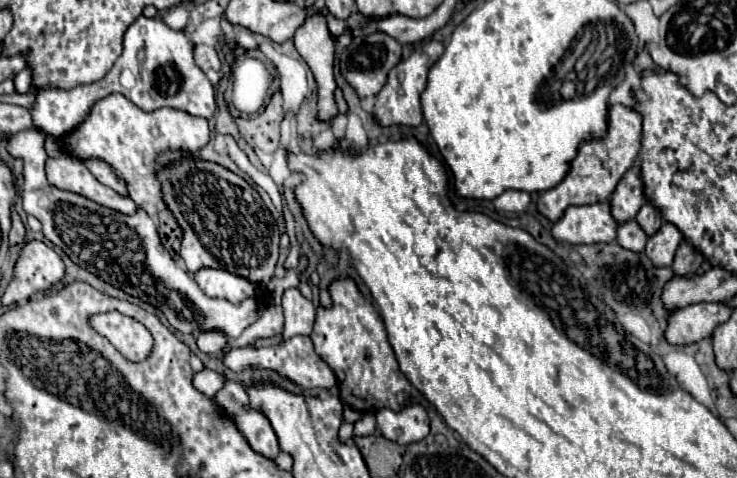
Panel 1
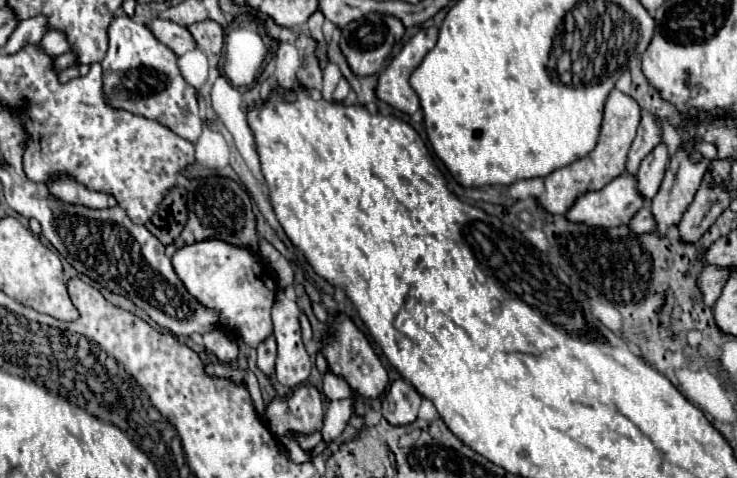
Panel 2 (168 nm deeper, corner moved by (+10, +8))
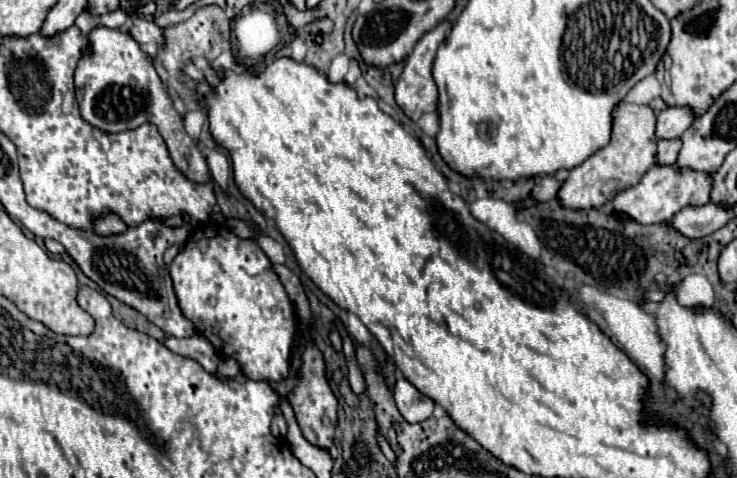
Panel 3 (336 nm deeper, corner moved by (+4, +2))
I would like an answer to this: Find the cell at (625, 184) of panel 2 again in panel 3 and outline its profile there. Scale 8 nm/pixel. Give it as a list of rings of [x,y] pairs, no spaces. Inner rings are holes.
[[[653,165],[637,185],[621,189],[611,199],[611,207],[615,213],[625,213],[633,221],[639,221],[641,225],[655,225],[655,223],[663,223],[663,221],[671,219],[685,205],[709,203],[711,183],[713,183],[713,179],[707,173],[697,173],[697,171],[689,171],[689,169],[677,171],[675,167]]]

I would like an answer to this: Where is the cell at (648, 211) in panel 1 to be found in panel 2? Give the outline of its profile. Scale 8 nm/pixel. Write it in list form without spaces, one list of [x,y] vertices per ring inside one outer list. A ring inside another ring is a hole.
[[[659,143],[639,165],[637,179],[641,187],[641,195],[645,199],[653,199],[657,187],[661,185],[661,175],[665,175],[665,167],[669,163],[669,149],[665,143]]]

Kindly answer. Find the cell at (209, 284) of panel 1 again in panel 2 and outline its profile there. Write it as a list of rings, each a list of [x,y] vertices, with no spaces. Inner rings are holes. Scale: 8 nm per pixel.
[[[209,237],[177,249],[171,263],[185,289],[203,307],[219,313],[221,329],[229,331],[249,347],[257,347],[261,341],[273,335],[271,307],[275,303],[277,285],[263,261],[255,253],[231,245],[227,241]]]

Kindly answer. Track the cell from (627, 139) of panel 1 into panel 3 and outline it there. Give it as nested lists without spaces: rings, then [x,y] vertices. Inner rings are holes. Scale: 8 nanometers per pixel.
[[[621,101],[613,109],[613,131],[607,147],[599,149],[591,155],[583,165],[571,169],[569,177],[563,181],[557,191],[559,205],[567,205],[567,209],[593,209],[605,205],[613,195],[629,185],[635,185],[649,167],[655,165],[655,113],[647,105],[635,105]]]

